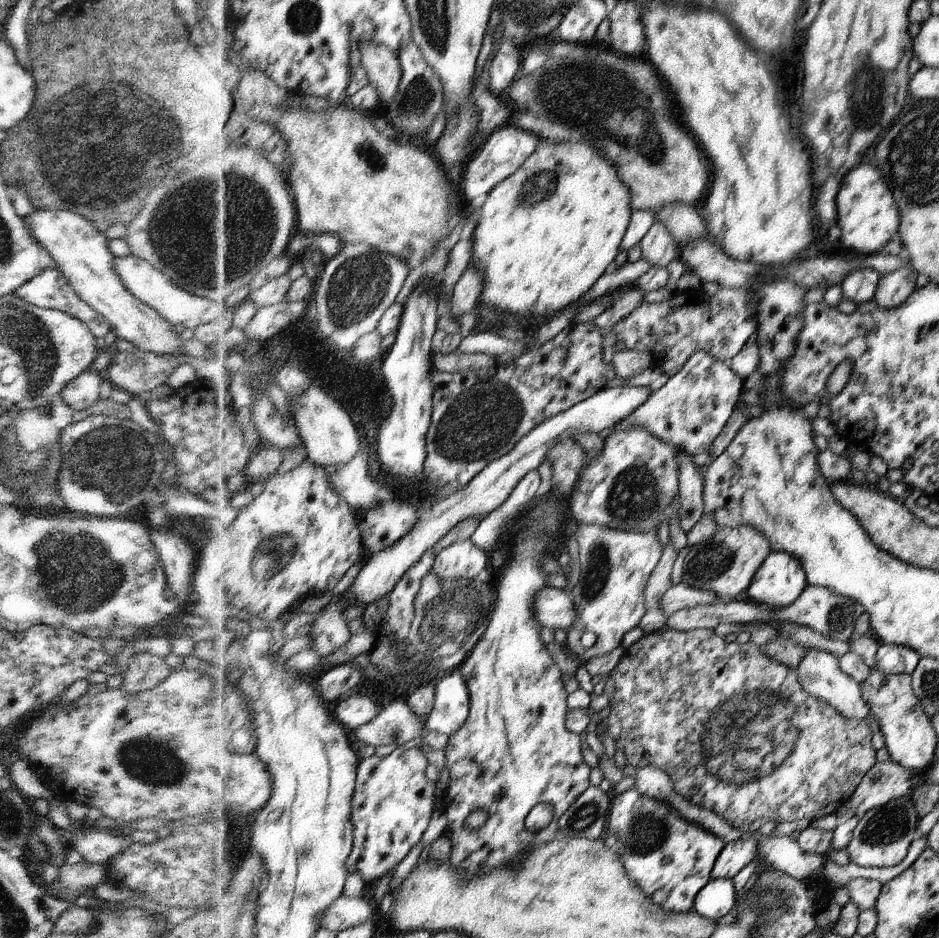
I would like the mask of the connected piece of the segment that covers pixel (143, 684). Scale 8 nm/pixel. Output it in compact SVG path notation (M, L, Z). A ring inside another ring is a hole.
M139 652L131 656L123 673L121 688L132 694L144 692L162 684L170 674L170 667L162 657Z

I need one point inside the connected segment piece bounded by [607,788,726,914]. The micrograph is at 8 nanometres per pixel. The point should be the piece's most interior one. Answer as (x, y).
(671, 858)

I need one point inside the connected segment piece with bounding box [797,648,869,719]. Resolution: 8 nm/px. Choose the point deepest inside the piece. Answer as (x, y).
(820, 674)

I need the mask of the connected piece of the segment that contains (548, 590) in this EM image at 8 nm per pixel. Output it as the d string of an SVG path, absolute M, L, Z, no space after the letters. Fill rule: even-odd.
M547 586L538 592L534 600L535 620L546 628L564 628L567 630L574 622L575 608L570 593L562 589Z

